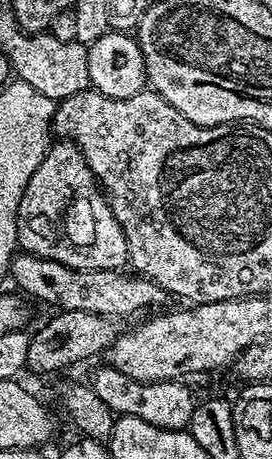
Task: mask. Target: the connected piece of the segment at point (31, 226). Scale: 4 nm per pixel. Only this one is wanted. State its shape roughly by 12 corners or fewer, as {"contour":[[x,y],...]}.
{"contour":[[52,144],[18,207],[18,246],[78,271],[128,266],[78,146]]}

